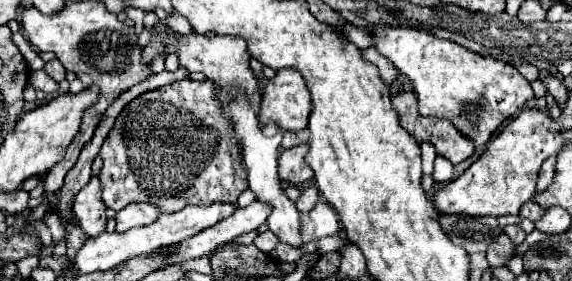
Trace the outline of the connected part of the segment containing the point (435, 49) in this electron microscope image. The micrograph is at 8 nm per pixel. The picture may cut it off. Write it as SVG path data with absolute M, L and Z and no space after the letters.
M377 28L375 48L379 48L395 68L405 74L417 92L419 112L431 118L445 118L453 126L475 140L477 146L485 146L491 134L507 120L517 116L527 100L535 98L531 84L519 74L519 70L503 60L475 54L455 42L431 36L425 30L415 28Z

